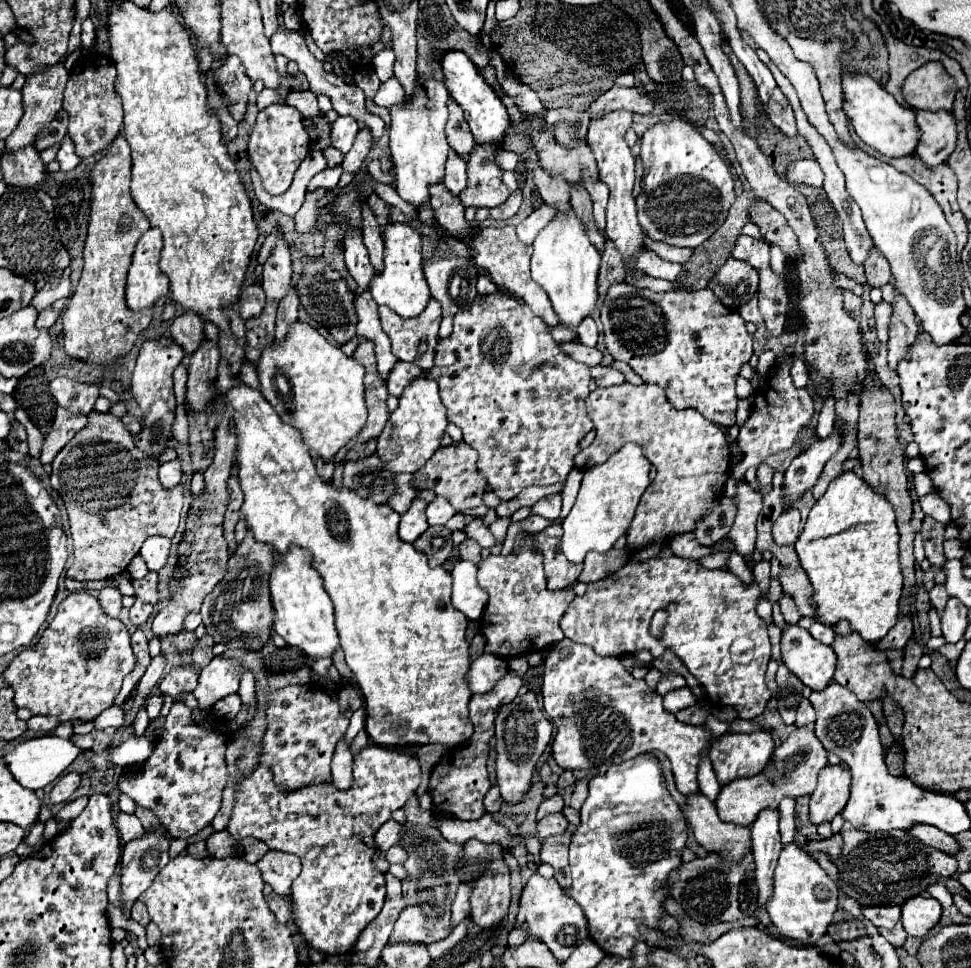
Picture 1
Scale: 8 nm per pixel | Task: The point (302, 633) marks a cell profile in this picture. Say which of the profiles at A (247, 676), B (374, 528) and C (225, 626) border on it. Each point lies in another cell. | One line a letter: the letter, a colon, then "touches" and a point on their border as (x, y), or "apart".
A: apart
B: touches (322, 583)
C: touches (270, 595)

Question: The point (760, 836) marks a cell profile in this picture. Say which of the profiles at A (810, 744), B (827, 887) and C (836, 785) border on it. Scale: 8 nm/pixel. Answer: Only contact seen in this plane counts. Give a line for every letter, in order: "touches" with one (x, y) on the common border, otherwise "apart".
A: touches (761, 811)
B: touches (772, 875)
C: apart

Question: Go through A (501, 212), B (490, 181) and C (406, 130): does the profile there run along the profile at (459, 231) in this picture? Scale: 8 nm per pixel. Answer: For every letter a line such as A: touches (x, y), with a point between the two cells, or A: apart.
A: apart
B: touches (462, 202)
C: touches (429, 193)

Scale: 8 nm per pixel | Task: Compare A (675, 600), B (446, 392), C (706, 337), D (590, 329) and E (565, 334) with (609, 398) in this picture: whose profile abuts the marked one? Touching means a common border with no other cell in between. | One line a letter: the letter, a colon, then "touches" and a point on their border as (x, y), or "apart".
A: touches (650, 544)
B: touches (586, 412)
C: touches (685, 407)
D: apart
E: apart

